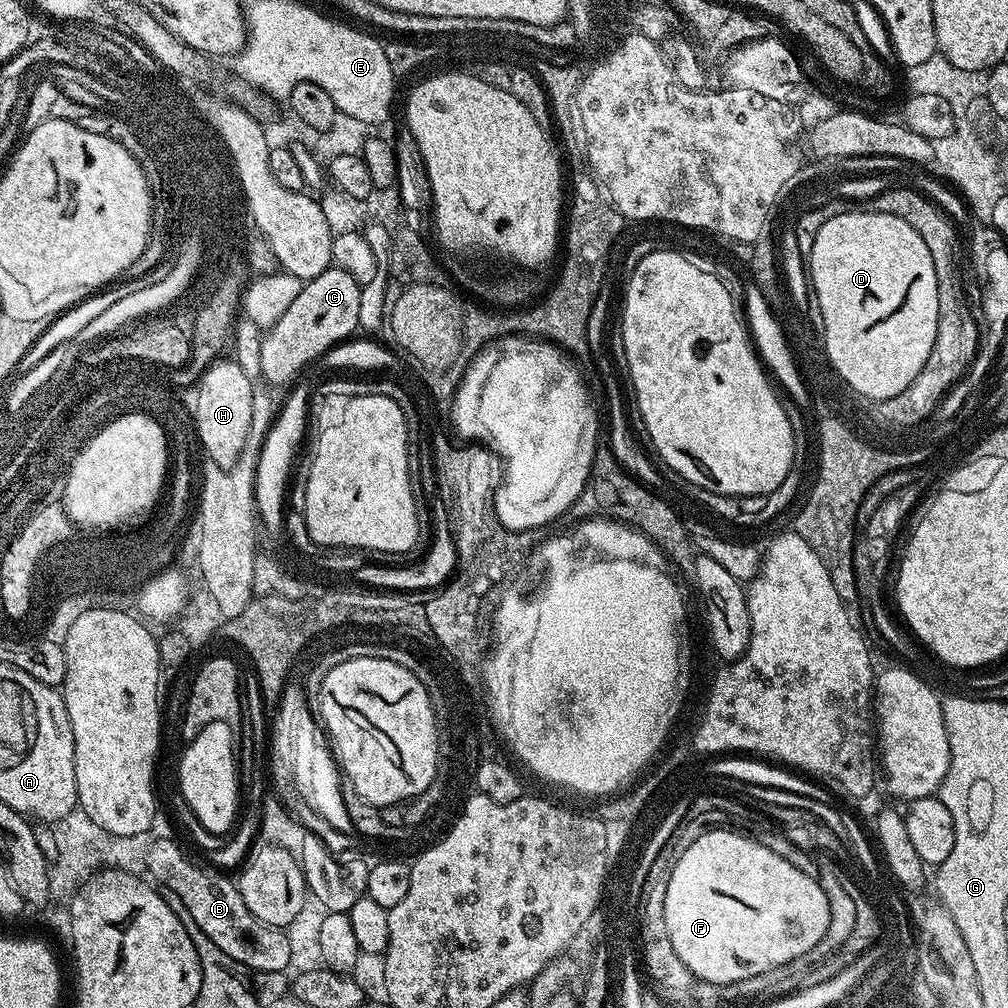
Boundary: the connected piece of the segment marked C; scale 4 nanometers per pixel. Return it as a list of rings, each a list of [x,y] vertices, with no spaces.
[[[330,266],[322,274],[303,285],[298,298],[286,309],[286,314],[275,322],[274,326],[263,333],[261,342],[261,374],[265,381],[272,384],[284,384],[291,376],[296,376],[300,371],[309,367],[304,358],[300,358],[300,344],[316,344],[316,332],[336,332],[336,330],[351,330],[355,333],[360,328],[358,322],[358,298],[362,285],[346,270]]]

